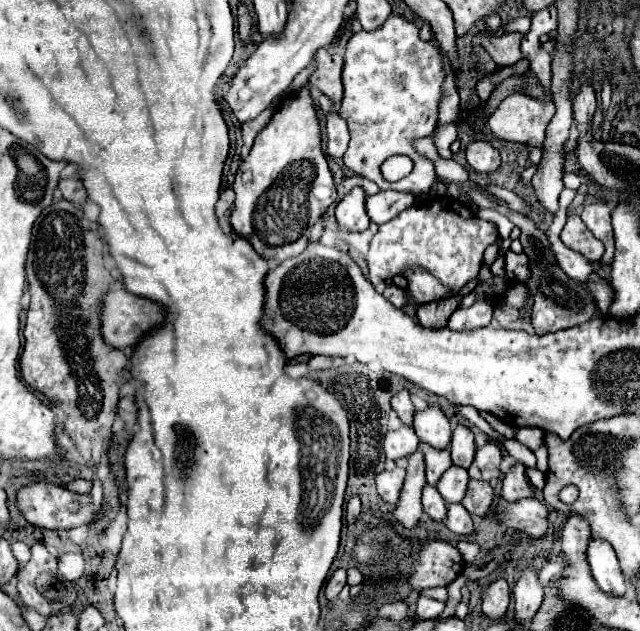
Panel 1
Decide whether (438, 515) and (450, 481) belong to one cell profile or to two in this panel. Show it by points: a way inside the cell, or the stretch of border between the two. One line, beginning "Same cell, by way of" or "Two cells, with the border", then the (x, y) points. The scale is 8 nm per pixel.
Two cells, with the border (436, 486), (437, 490), (441, 493), (441, 496), (445, 499), (445, 502), (447, 504)

